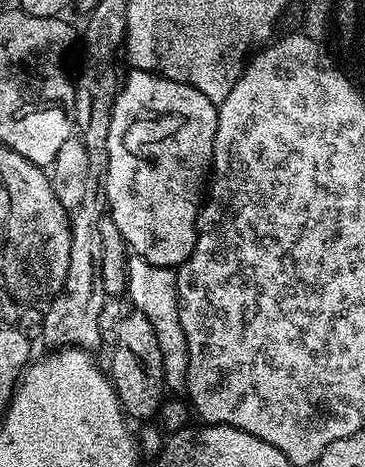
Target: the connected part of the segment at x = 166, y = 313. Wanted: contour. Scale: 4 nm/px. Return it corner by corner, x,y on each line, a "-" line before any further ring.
132,254
127,260
126,297
131,298
130,306
145,317
149,317
149,325
153,325
153,333
157,333
157,345
161,345
163,358
163,382
168,388
182,392
187,386
187,342
185,329
181,329
179,316
179,290
175,280
176,272
169,267
153,265
141,256

